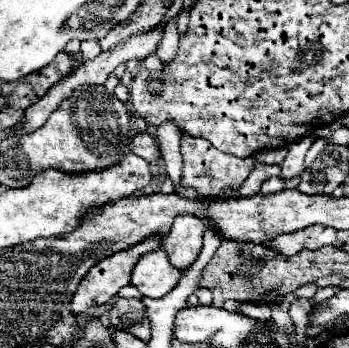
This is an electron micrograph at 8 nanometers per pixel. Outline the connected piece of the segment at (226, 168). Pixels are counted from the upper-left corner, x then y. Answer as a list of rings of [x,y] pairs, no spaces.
[[[189,135],[181,137],[181,153],[183,153],[183,179],[181,179],[183,185],[197,189],[205,197],[217,195],[217,193],[221,193],[223,189],[229,189],[229,187],[231,189],[239,187],[249,177],[249,173],[253,171],[253,167],[257,163],[255,157],[241,159],[241,157],[235,157],[235,155],[229,155],[229,153],[215,149],[205,139],[189,137]]]

